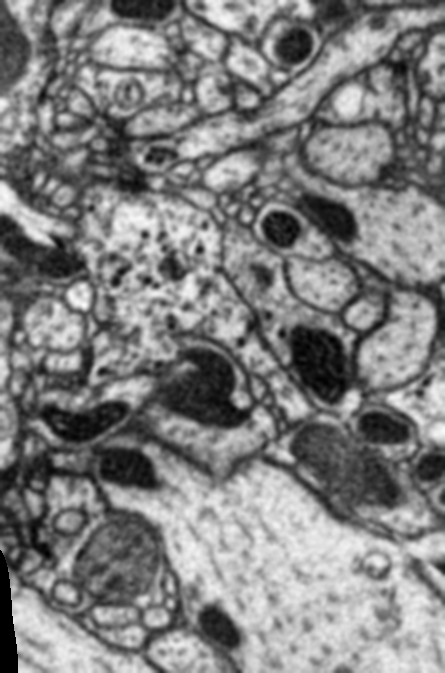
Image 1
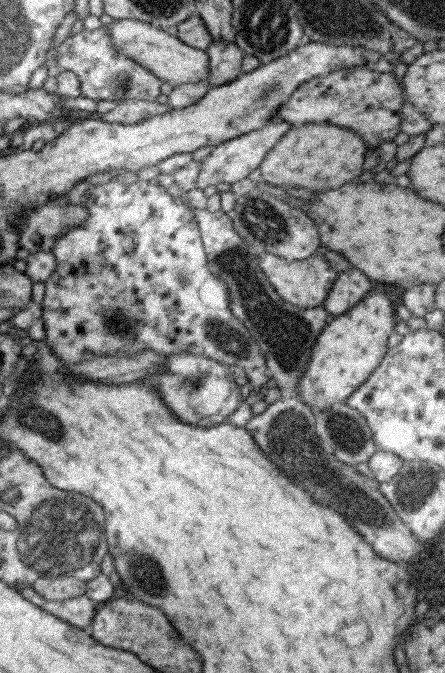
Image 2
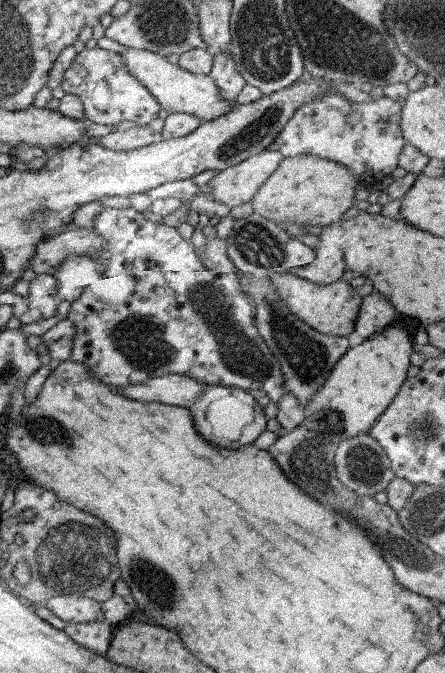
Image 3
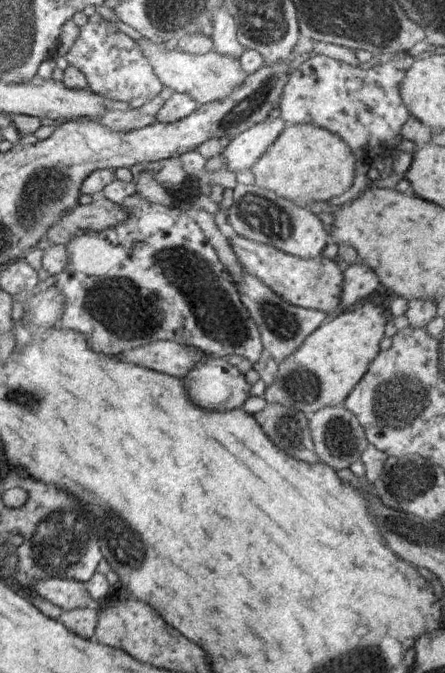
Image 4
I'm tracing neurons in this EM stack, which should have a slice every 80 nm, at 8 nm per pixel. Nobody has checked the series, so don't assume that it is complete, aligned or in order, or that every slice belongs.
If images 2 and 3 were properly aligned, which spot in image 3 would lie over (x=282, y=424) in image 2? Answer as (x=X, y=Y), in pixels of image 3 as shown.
(x=301, y=451)

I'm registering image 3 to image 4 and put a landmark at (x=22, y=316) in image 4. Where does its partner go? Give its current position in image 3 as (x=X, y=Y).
(x=39, y=343)

